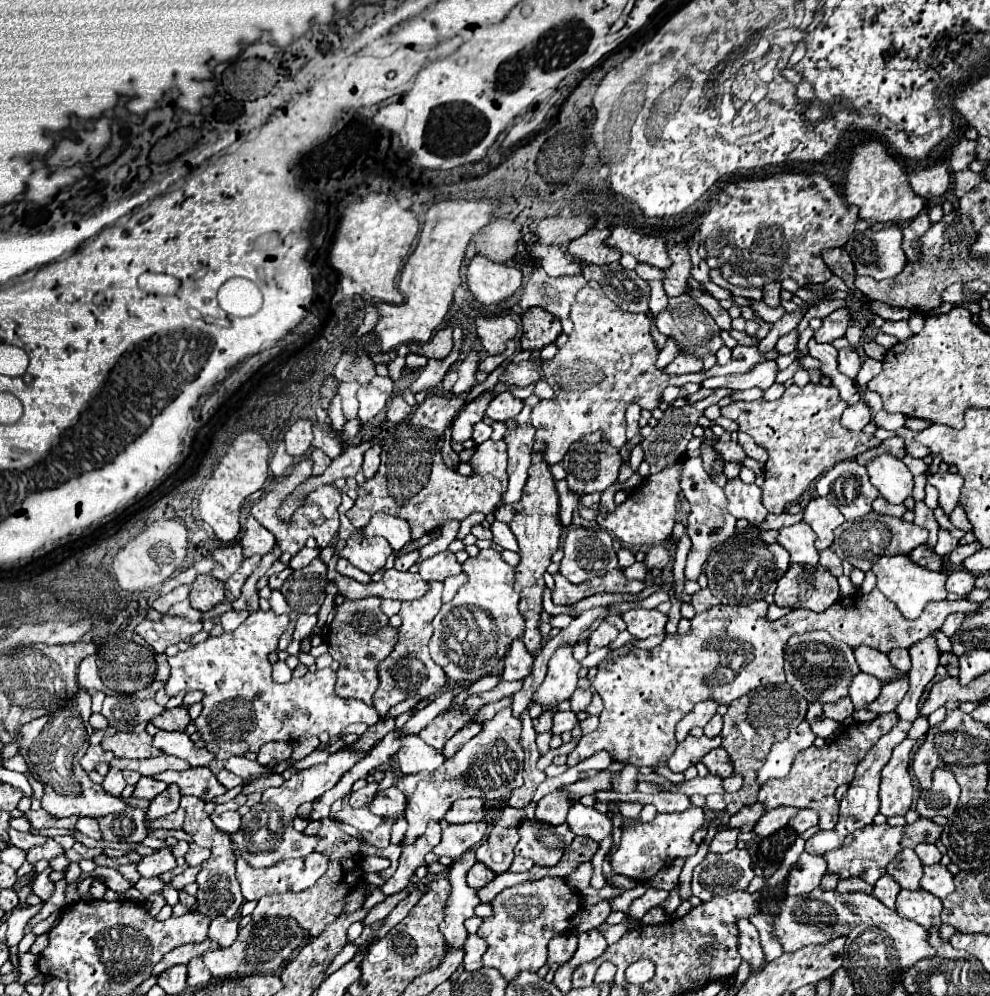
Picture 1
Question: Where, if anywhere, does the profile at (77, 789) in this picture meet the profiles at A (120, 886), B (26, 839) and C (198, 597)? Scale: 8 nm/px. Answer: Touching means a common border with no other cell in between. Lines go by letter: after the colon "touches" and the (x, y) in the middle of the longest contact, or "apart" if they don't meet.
A: apart
B: apart
C: apart

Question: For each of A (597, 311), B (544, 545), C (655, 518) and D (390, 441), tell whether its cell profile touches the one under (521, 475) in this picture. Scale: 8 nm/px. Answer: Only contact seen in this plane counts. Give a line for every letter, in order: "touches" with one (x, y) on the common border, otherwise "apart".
A: touches (534, 439)
B: touches (524, 484)
C: apart
D: touches (506, 467)

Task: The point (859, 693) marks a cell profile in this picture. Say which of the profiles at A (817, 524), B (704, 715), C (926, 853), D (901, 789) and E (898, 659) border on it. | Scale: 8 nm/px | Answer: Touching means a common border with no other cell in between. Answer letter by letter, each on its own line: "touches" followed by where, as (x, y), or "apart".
A: apart
B: apart
C: apart
D: apart
E: apart

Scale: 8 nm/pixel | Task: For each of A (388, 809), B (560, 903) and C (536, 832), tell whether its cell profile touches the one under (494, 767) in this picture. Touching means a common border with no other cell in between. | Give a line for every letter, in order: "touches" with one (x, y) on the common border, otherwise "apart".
A: touches (405, 798)
B: apart
C: apart

